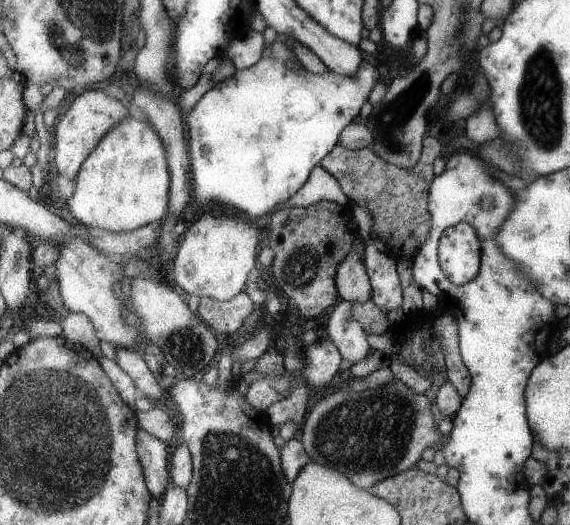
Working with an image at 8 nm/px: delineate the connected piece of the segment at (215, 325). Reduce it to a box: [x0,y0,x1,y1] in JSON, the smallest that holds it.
[197,290,253,336]

